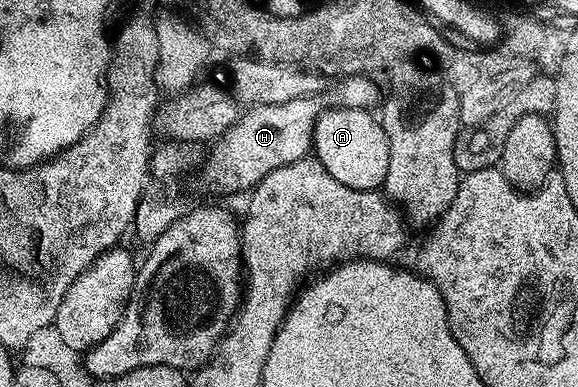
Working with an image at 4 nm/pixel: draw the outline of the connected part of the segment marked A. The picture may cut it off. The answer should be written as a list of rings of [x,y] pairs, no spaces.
[[[328,108],[318,118],[318,122],[314,126],[314,134],[312,135],[312,152],[317,160],[322,162],[322,166],[326,166],[326,171],[338,178],[338,182],[342,182],[342,186],[350,186],[354,190],[380,190],[384,187],[384,179],[386,178],[386,170],[390,166],[390,146],[386,142],[386,134],[384,128],[380,125],[379,119],[371,111],[363,108]]]

